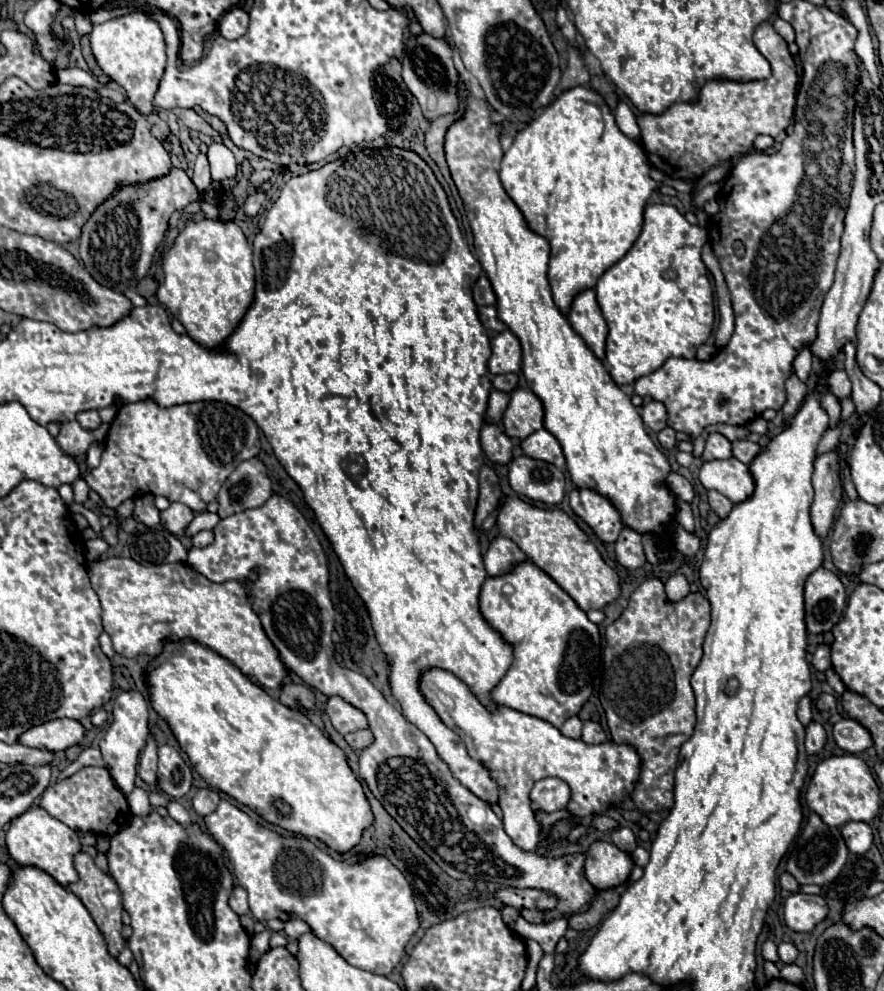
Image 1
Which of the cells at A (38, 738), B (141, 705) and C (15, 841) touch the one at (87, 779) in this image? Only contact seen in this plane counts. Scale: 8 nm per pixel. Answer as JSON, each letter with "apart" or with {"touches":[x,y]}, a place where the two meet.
{"A":"apart","B":{"touches":[114,782]},"C":{"touches":[56,818]}}

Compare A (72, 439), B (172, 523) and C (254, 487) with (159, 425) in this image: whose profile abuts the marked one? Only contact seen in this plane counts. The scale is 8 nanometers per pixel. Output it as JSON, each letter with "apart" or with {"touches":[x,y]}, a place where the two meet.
{"A":{"touches":[107,433]},"B":{"touches":[184,504]},"C":{"touches":[231,472]}}

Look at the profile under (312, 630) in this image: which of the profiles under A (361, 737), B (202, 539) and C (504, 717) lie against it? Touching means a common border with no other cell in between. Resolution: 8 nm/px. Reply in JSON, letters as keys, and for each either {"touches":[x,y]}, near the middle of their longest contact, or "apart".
{"A":{"touches":[370,742]},"B":{"touches":[208,544]},"C":{"touches":[533,852]}}

